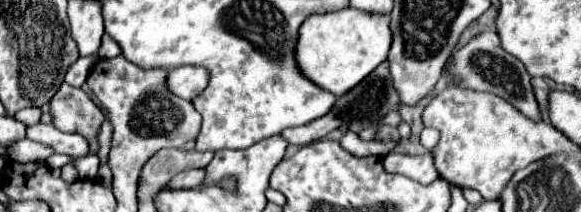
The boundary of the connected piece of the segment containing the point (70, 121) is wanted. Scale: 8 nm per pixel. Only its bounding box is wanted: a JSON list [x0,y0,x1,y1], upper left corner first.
[50,83,104,153]

